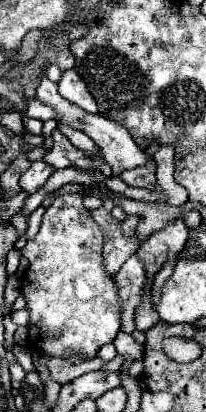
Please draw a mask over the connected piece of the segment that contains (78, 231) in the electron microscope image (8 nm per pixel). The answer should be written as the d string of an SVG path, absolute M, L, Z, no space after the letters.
M67 193L55 197L55 201L47 207L41 229L35 239L27 241L21 249L23 257L29 259L29 269L23 279L23 297L27 301L25 309L29 311L29 341L33 347L43 351L49 357L71 357L79 355L83 359L93 359L97 351L111 343L121 327L119 315L119 297L115 279L103 269L103 235L99 225L91 219L89 211L83 207L83 197L79 193Z

